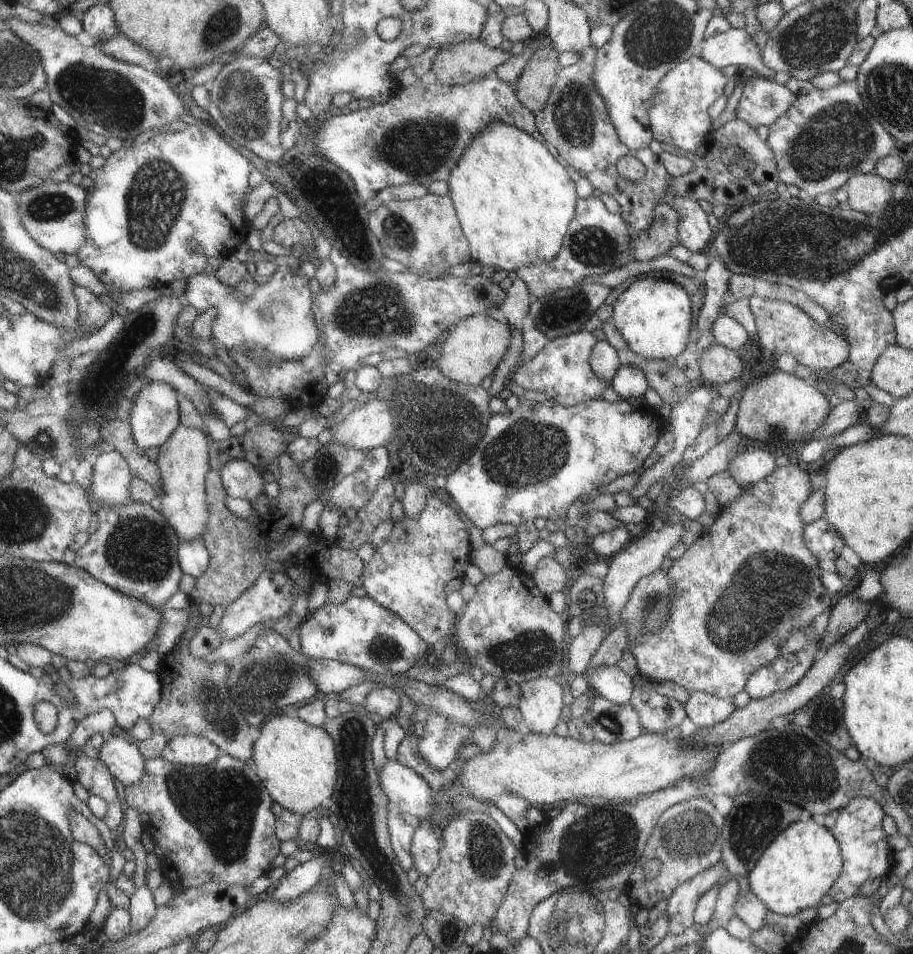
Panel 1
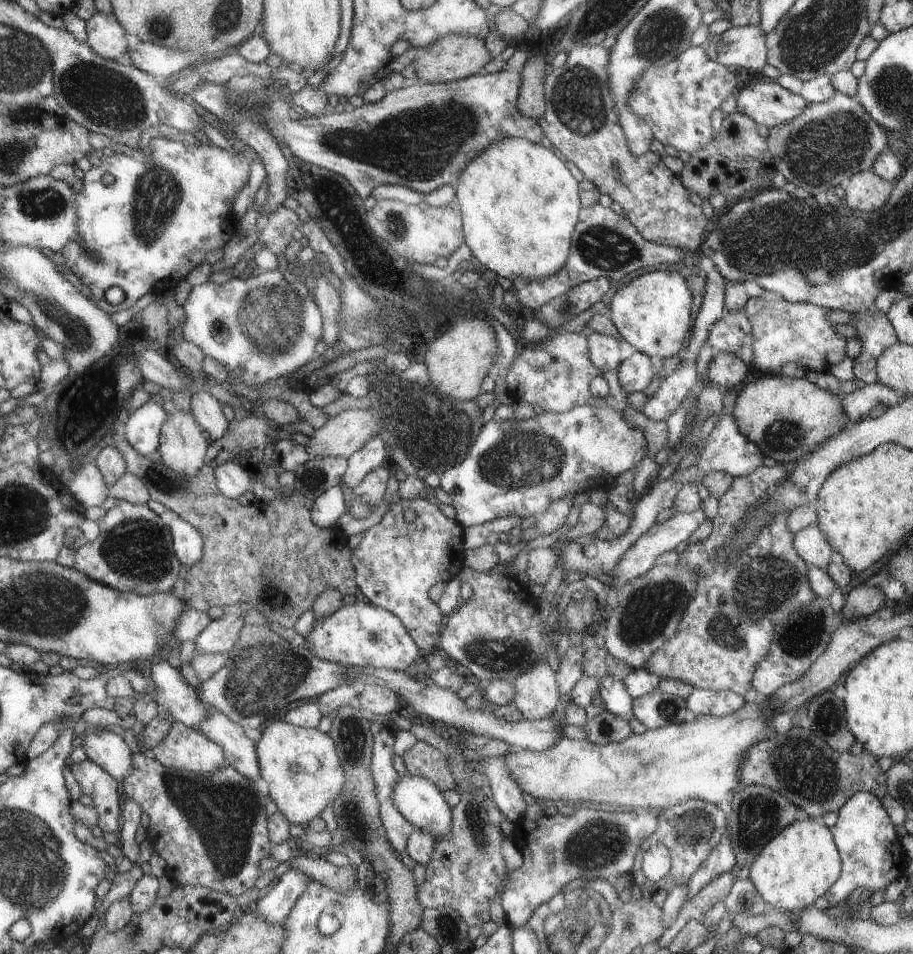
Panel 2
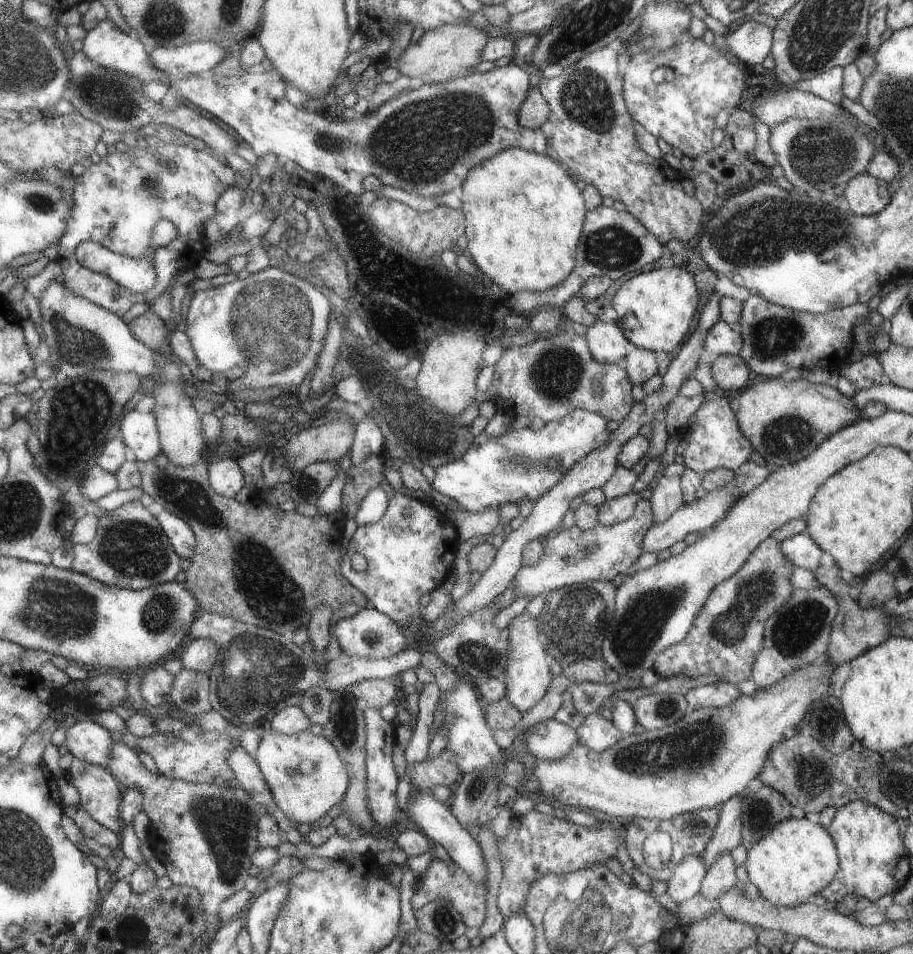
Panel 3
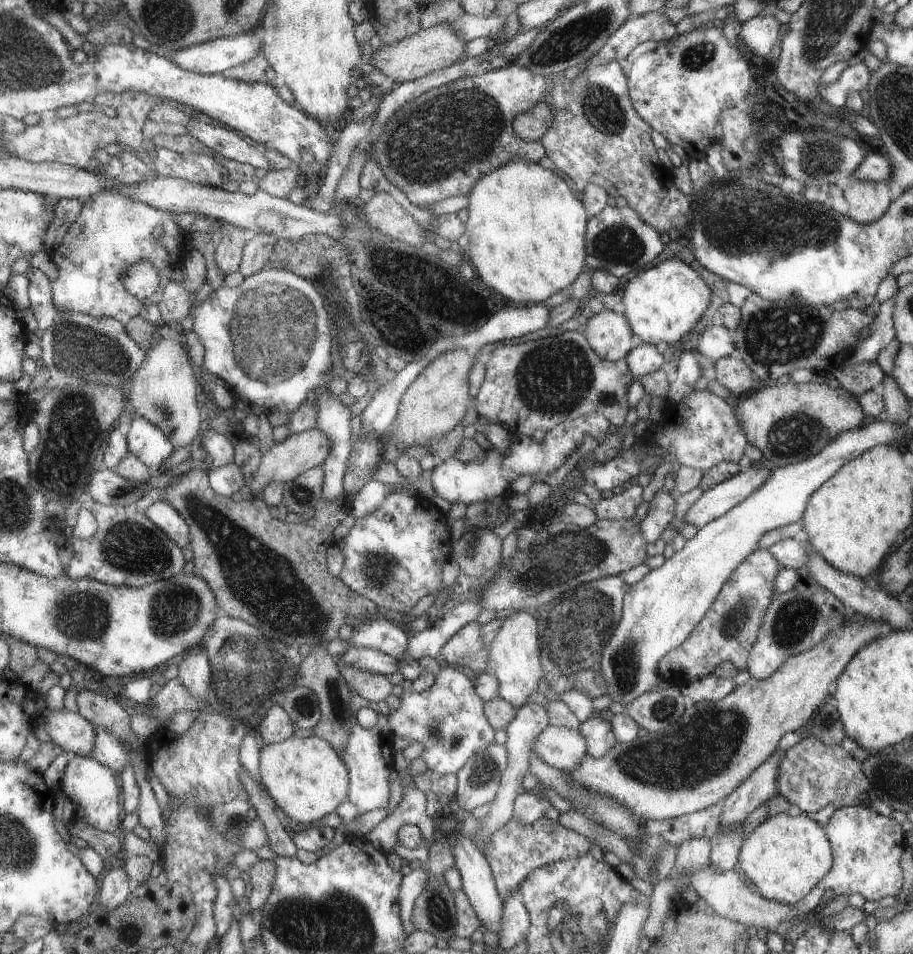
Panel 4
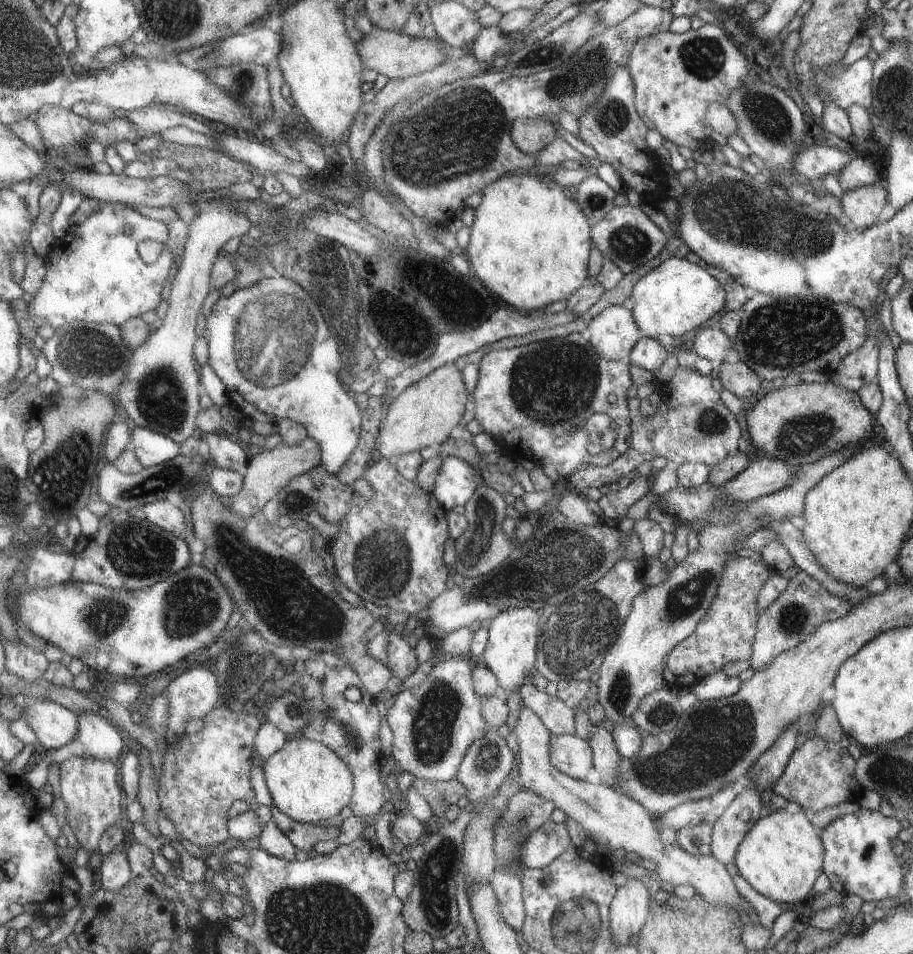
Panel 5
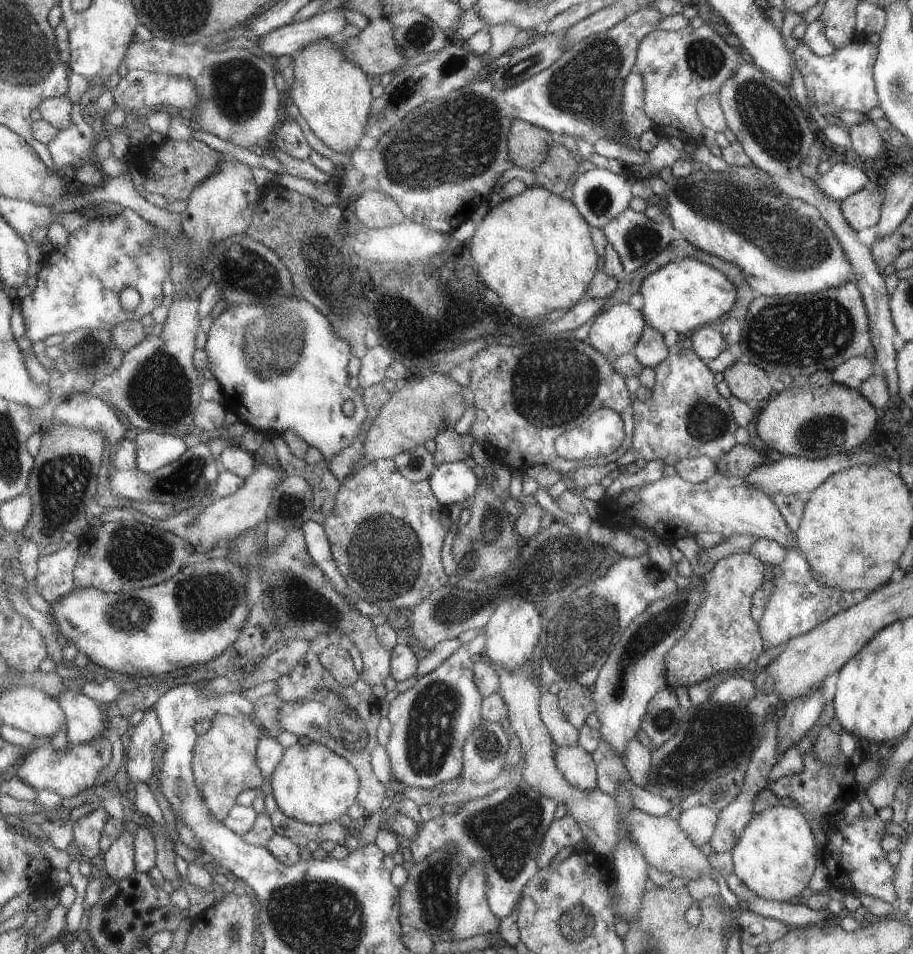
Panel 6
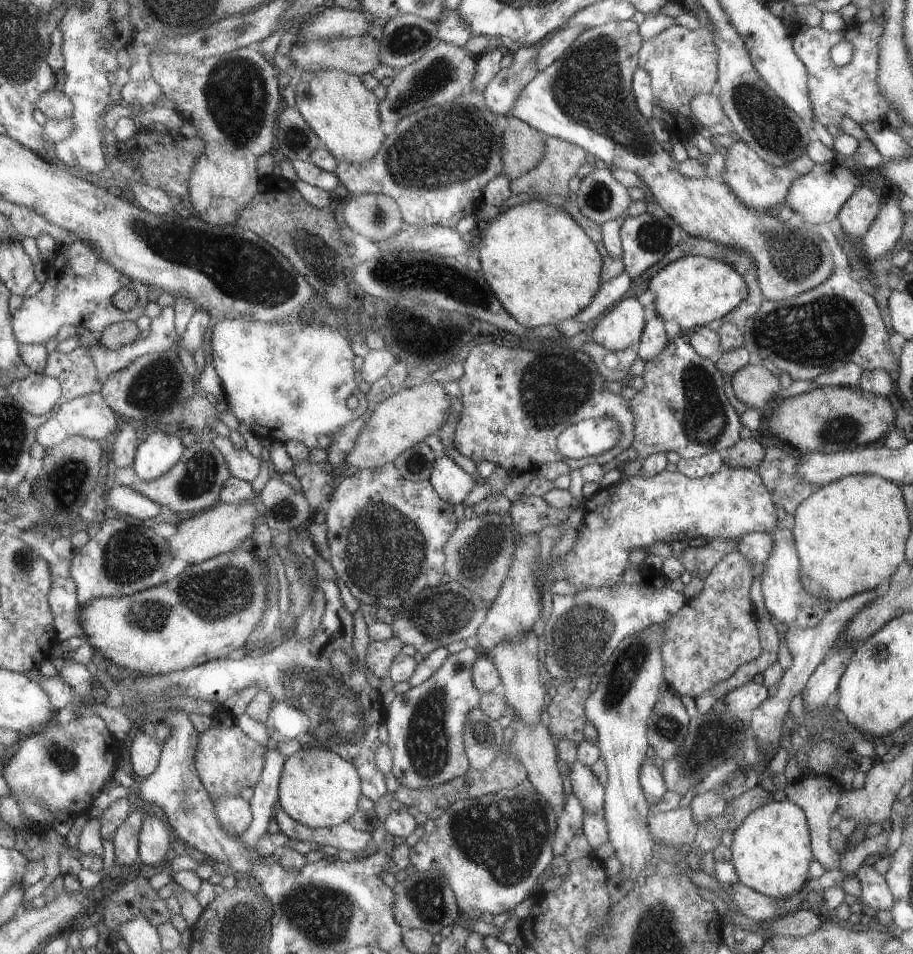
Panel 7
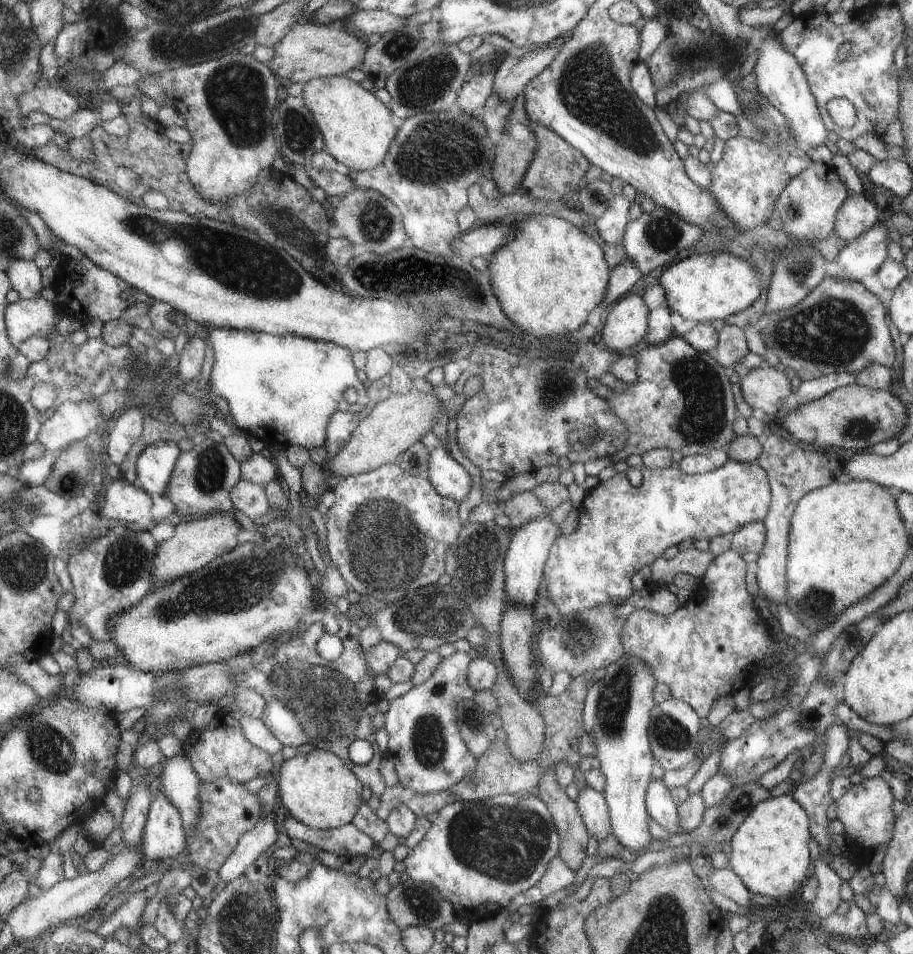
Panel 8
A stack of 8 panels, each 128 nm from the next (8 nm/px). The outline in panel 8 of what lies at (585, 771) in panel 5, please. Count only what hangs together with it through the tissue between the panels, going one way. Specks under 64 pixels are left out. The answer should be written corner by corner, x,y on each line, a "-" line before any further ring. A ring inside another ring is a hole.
579,783
579,795
575,801
580,812
584,827
591,838
604,841
611,833
609,811
603,792

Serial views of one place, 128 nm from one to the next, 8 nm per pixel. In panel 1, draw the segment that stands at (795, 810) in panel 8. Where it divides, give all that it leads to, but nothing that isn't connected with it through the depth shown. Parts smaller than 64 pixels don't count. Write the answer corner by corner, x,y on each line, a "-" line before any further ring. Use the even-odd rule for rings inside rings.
798,819
770,842
756,861
756,866
747,873
749,889
766,906
767,911
781,915
798,915
806,908
817,908
820,905
822,897
829,893
830,888
840,876
842,863
839,844
832,832
825,826
818,825
813,819
807,822

